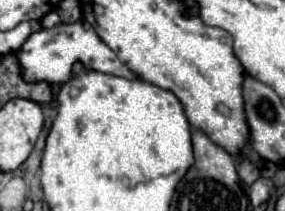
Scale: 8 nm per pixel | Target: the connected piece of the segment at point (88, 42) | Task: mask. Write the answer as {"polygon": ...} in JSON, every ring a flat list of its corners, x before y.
{"polygon":[[79,20,75,24,59,24,49,30,43,28,35,32,35,36,31,36,31,40,27,40,17,52,19,60,23,60,23,68,27,68,27,80,47,80,49,84,63,84,63,80,71,78,71,66,77,60,97,72,115,74,123,78,137,78,137,74,131,72,115,56,115,52,97,36,97,32,85,20]]}

